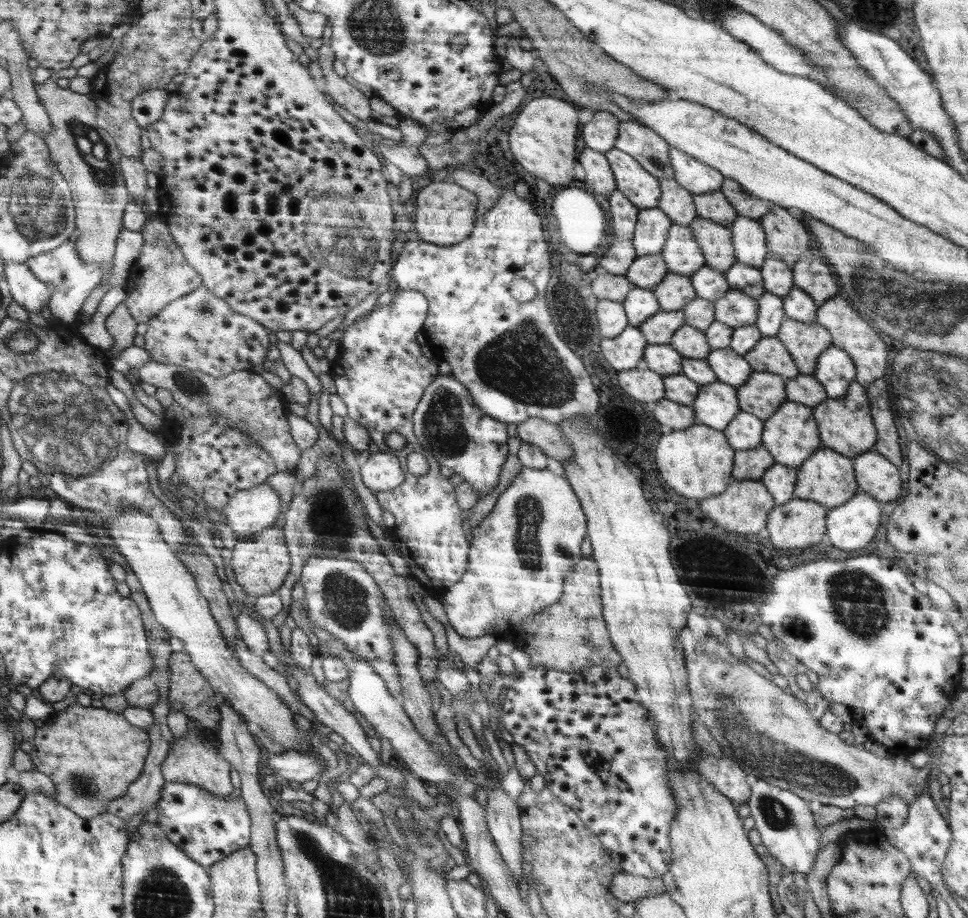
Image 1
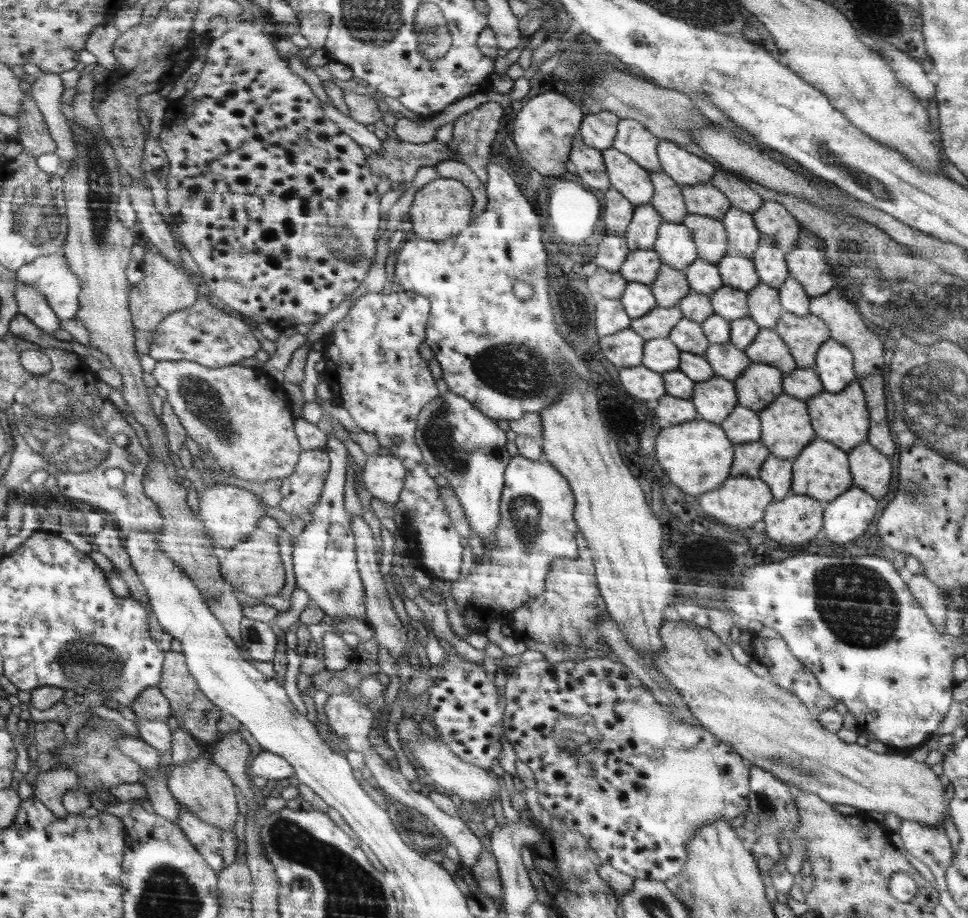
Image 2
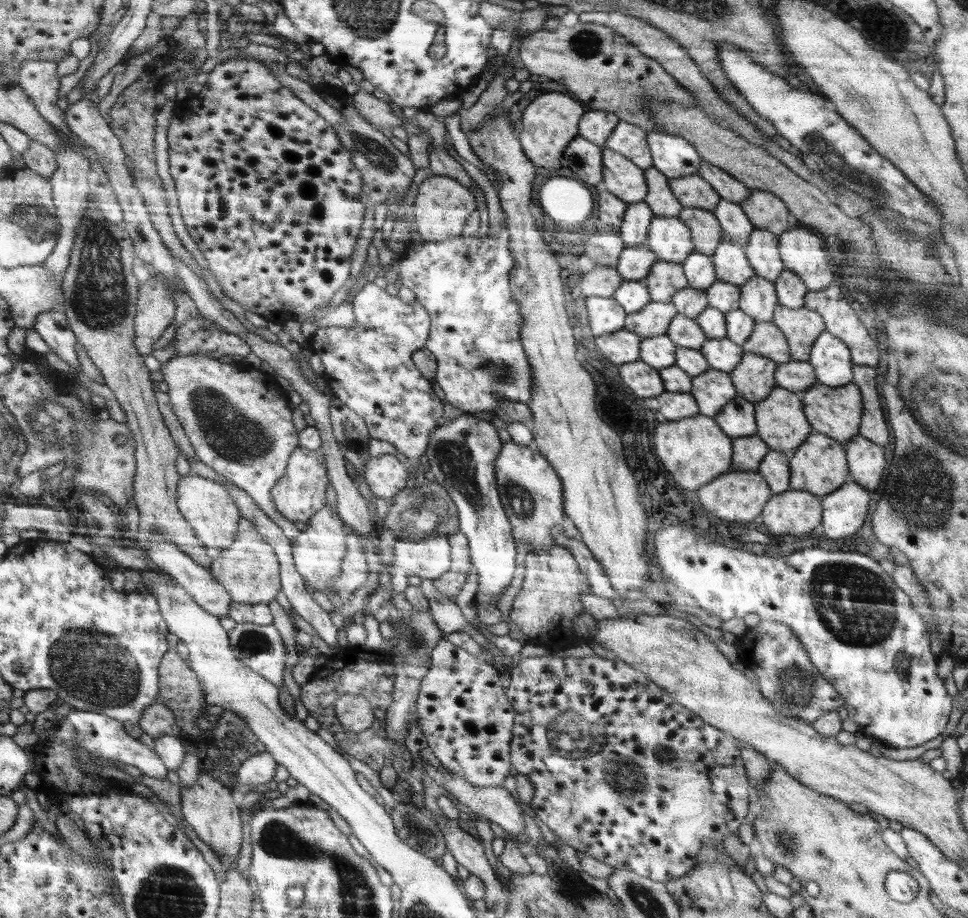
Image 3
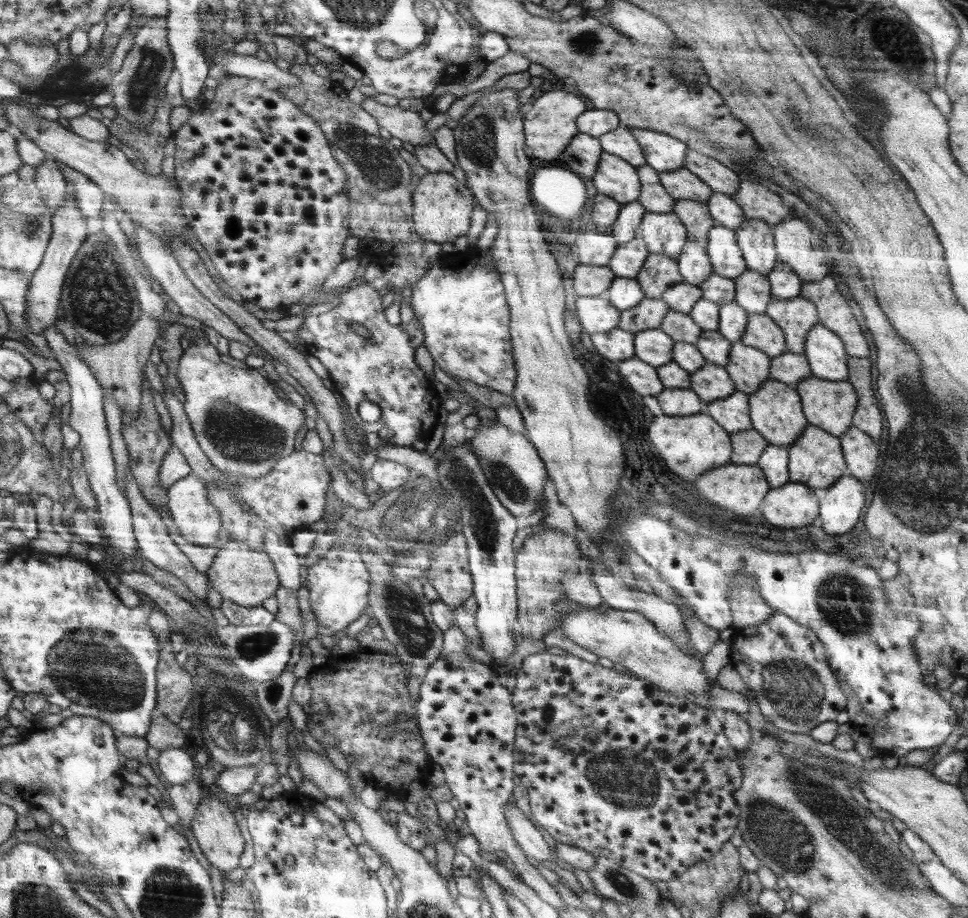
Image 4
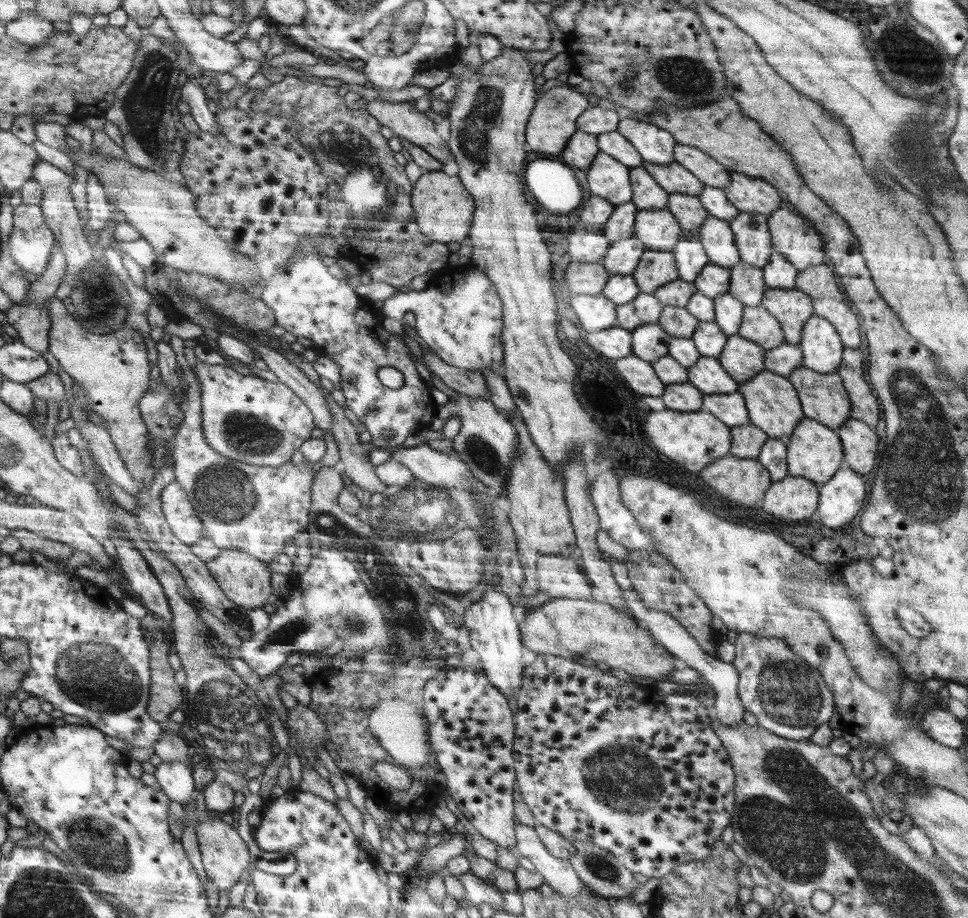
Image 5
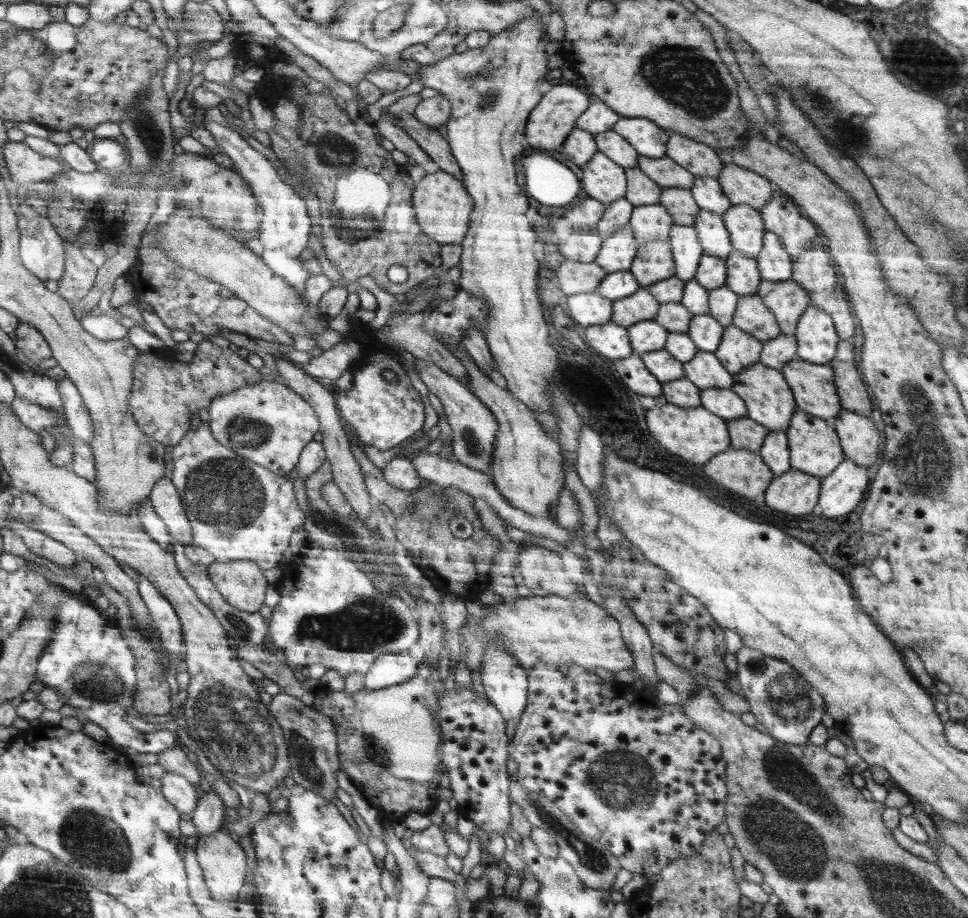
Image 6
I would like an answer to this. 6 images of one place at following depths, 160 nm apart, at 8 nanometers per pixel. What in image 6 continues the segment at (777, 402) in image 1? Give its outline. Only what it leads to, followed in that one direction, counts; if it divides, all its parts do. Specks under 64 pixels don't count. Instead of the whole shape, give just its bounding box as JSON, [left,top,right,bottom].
[714,324,764,375]

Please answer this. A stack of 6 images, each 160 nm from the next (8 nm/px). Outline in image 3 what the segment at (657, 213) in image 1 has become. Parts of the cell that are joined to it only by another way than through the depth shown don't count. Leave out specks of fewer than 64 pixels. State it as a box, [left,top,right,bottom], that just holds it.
[620,201,655,247]

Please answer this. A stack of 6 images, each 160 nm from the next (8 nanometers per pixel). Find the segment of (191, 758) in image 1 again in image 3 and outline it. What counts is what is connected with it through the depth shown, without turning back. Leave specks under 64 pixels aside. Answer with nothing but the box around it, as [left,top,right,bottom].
[180,774,242,862]

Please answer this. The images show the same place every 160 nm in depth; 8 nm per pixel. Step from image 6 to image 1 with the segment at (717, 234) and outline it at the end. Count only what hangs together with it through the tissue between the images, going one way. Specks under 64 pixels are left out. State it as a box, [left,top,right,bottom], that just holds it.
[725,262,765,299]

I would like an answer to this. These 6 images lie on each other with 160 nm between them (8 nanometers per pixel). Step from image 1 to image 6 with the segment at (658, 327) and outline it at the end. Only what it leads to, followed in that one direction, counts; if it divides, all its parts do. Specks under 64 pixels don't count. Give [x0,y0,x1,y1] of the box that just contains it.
[611,289,659,327]

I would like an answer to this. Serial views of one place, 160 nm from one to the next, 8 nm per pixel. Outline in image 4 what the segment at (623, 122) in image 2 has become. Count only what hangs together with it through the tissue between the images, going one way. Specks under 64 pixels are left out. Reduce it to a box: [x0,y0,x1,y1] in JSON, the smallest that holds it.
[598,126,646,167]

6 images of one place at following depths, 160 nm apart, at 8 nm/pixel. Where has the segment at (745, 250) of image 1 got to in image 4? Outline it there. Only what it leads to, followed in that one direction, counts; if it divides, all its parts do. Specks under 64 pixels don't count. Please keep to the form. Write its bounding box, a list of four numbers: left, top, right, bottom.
[707,192,746,230]

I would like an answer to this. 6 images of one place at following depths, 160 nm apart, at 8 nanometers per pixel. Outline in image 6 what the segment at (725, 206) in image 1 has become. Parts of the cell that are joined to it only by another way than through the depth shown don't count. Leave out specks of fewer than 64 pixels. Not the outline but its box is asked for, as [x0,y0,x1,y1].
[637,155,695,189]

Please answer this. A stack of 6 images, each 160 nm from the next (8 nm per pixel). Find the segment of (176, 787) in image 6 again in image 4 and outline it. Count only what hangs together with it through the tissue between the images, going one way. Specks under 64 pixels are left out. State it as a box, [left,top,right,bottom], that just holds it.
[158,748,195,786]

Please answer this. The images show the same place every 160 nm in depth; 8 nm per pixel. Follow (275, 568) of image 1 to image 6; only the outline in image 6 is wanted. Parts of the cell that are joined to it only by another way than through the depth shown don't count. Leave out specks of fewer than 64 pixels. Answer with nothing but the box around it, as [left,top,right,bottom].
[207,561,268,613]

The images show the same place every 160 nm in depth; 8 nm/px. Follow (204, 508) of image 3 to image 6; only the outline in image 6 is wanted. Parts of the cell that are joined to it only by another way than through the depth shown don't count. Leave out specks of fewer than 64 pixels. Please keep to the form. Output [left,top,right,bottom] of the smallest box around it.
[148,477,192,546]

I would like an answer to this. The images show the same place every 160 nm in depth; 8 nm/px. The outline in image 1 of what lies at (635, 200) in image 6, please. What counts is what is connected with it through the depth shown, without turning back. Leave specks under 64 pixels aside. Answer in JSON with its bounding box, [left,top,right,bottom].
[658,178,698,226]

